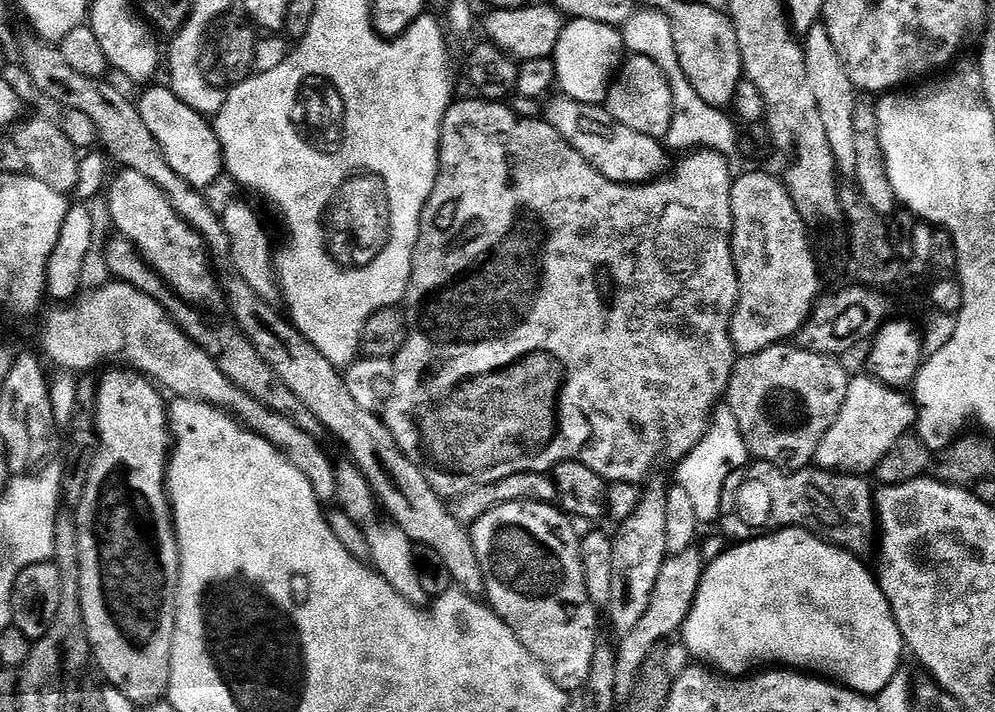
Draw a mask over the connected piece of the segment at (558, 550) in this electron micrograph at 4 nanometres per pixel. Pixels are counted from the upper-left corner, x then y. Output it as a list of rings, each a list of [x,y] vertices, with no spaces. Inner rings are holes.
[[[510,502],[490,510],[490,514],[478,518],[478,522],[470,528],[474,554],[478,558],[478,566],[482,566],[484,596],[488,607],[498,619],[506,622],[506,626],[510,626],[510,630],[514,630],[518,642],[522,642],[528,653],[543,664],[549,678],[569,694],[583,688],[598,643],[598,609],[586,594],[580,536],[575,526],[559,507],[534,502]]]

